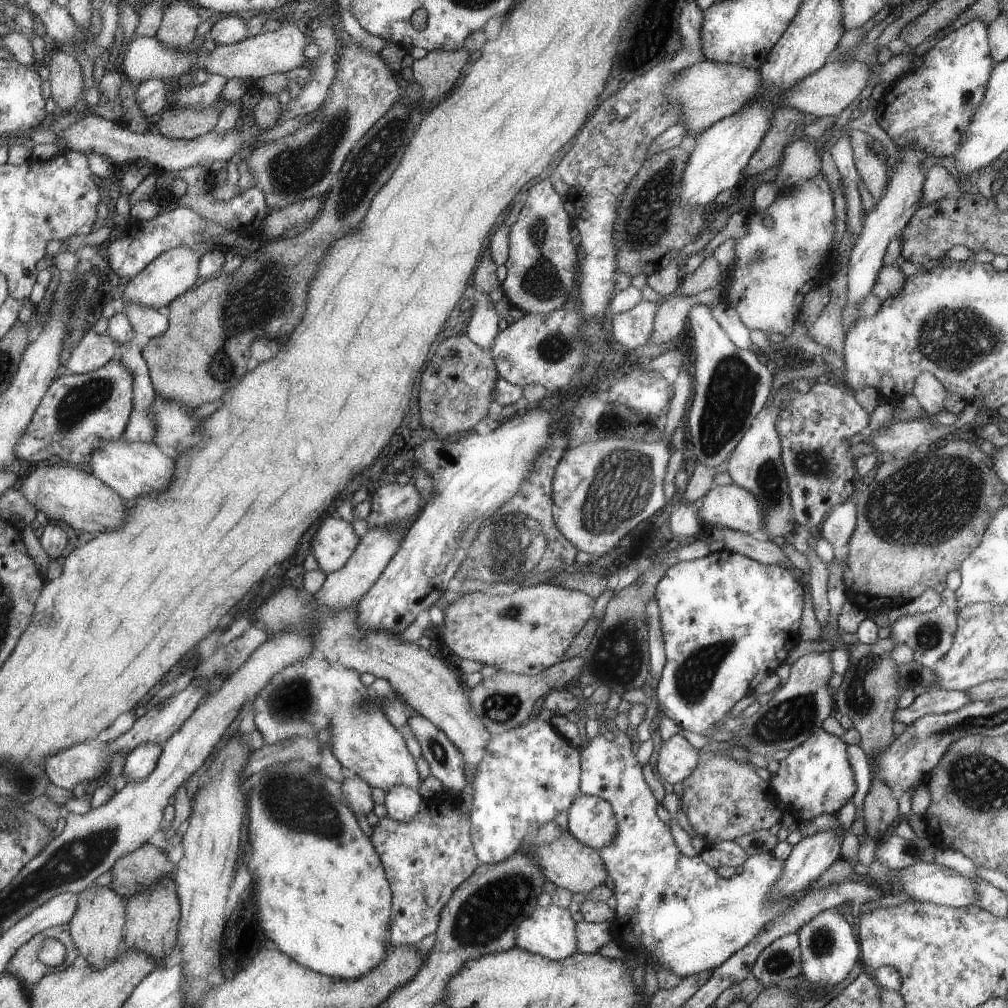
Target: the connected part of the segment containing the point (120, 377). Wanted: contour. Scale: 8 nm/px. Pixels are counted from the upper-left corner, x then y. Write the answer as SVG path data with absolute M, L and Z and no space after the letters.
M122 360L111 361L90 373L57 377L16 446L17 458L23 458L33 466L49 460L52 456L60 456L64 464L71 466L89 464L93 451L99 449L104 441L124 438L132 416L133 377L134 374L124 366Z

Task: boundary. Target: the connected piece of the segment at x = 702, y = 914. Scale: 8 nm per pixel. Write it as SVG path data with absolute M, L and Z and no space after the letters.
M605 727L601 728L588 746L581 749L580 769L581 794L606 800L616 818L615 839L601 847L599 853L613 882L612 894L616 897L617 930L613 938L621 948L628 947L630 943L629 949L634 953L634 958L629 962L631 972L636 964L637 954L644 955L645 963L653 962L654 971L656 966L661 966L681 979L711 971L727 961L733 953L743 949L757 933L763 932L769 924L783 917L793 905L799 905L807 893L812 893L813 889L828 889L829 885L849 881L849 874L861 869L859 864L847 862L845 858L835 860L806 889L792 895L777 895L774 884L779 880L782 862L774 859L772 853L761 853L748 856L743 870L726 880L698 858L679 854L669 828L655 816L657 800L653 798L641 776L641 766L631 754L631 744L625 733L614 727L612 732L607 732Z

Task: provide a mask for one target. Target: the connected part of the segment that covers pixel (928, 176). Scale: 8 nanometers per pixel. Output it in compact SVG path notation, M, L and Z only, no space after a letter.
M931 166L923 176L921 197L917 202L919 208L945 197L959 198L963 194L956 178L943 167Z

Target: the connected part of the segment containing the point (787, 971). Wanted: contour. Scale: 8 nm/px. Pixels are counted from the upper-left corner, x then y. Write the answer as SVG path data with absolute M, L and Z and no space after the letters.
M787 933L770 942L757 955L751 974L763 986L787 983L800 974L797 933Z

